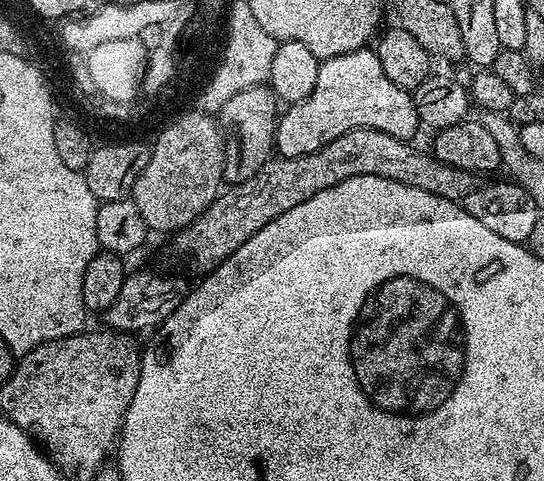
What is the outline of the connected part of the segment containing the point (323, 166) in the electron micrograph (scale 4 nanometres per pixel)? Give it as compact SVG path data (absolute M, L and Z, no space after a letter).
M351 129L345 135L333 139L325 147L313 151L309 155L300 157L280 157L266 161L249 179L245 179L239 185L231 185L227 190L220 192L219 196L209 208L203 212L193 223L189 223L184 229L179 230L170 238L167 245L167 261L184 269L187 273L199 273L206 275L213 272L241 243L245 243L261 227L273 223L277 215L285 215L285 211L293 211L297 203L305 203L305 199L313 199L317 191L325 191L345 179L353 179L361 175L373 175L381 179L393 179L397 183L405 183L409 187L417 187L417 191L429 191L429 195L444 197L450 201L466 202L467 197L477 188L476 174L469 171L461 171L457 167L449 167L435 158L434 152L418 149L411 141L402 141L393 135L385 135L385 131L376 129Z

